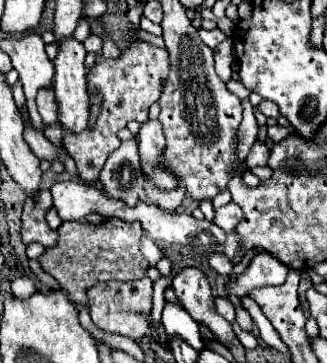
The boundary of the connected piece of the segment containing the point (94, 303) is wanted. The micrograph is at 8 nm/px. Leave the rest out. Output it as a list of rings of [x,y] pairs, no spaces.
[[[143,277],[139,281],[107,281],[101,285],[93,285],[91,289],[87,289],[87,305],[89,305],[89,313],[93,323],[109,333],[117,333],[123,337],[131,337],[135,341],[139,341],[141,337],[145,337],[149,323],[147,323],[147,315],[151,313],[151,295],[153,295],[153,287],[151,287],[151,279]]]

